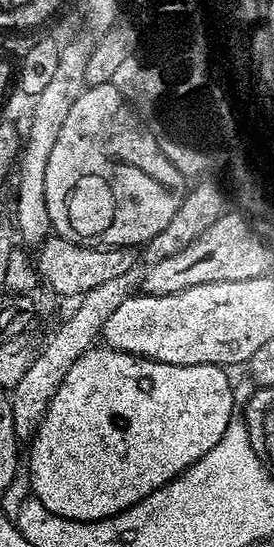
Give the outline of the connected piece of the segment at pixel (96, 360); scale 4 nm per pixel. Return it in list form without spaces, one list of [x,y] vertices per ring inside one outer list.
[[[91,347],[86,353],[80,355],[80,359],[76,359],[76,363],[72,363],[72,367],[68,367],[68,375],[64,375],[56,395],[52,395],[52,399],[46,408],[46,414],[39,421],[38,429],[29,442],[29,445],[31,444],[30,489],[34,492],[31,493],[33,500],[44,503],[44,507],[48,511],[73,521],[108,519],[112,515],[140,503],[140,499],[152,495],[152,491],[164,487],[172,479],[176,479],[181,473],[191,469],[204,455],[208,455],[208,451],[212,451],[212,447],[216,447],[216,443],[220,443],[220,435],[224,435],[231,417],[235,416],[236,413],[236,409],[234,409],[234,389],[230,386],[229,375],[226,374],[229,372],[223,366],[165,365],[159,361],[153,361],[147,357],[137,357],[119,349],[98,348]]]

